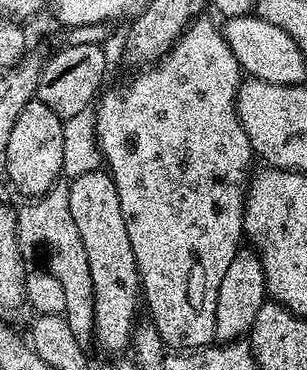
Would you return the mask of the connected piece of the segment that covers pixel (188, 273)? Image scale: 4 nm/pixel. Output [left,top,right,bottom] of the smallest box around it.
[95,18,255,350]

